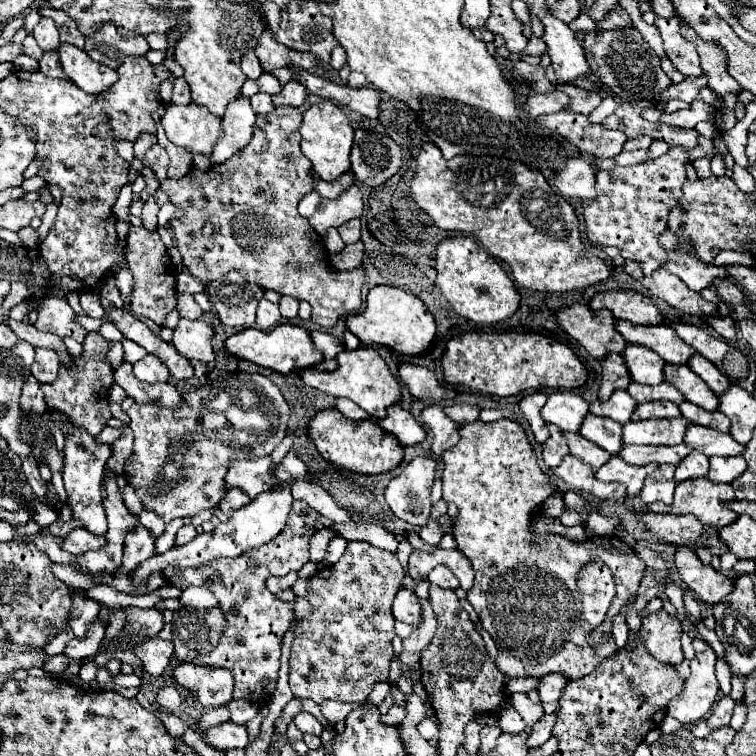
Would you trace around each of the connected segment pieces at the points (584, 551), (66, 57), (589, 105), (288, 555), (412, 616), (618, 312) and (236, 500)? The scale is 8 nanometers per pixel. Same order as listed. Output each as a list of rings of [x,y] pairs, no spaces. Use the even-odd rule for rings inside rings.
[[[500,419],[494,423],[474,421],[462,427],[462,441],[444,453],[444,473],[442,473],[442,499],[446,503],[454,503],[458,507],[458,515],[454,517],[452,535],[458,543],[458,549],[468,557],[474,567],[476,581],[468,593],[468,601],[478,613],[482,627],[490,633],[494,643],[498,645],[496,667],[502,675],[508,677],[544,677],[548,673],[560,673],[568,681],[580,679],[594,671],[598,661],[616,651],[612,639],[612,619],[618,615],[622,605],[638,593],[640,581],[644,577],[646,565],[638,559],[634,549],[626,545],[616,535],[606,535],[598,539],[588,539],[584,543],[574,543],[560,535],[534,537],[534,513],[540,513],[542,503],[556,491],[556,483],[552,483],[536,461],[536,453],[526,439],[524,429],[510,419]],[[598,559],[604,561],[616,579],[616,595],[612,605],[602,621],[606,625],[608,639],[590,635],[586,637],[578,625],[578,613],[582,609],[582,595],[576,587],[576,573],[584,563]]]
[[[62,43],[58,55],[68,79],[72,79],[84,93],[102,95],[118,81],[118,73],[114,69],[92,61],[86,51],[74,45]]]
[[[556,83],[556,89],[566,93],[570,97],[570,103],[568,103],[568,111],[572,113],[582,113],[582,115],[590,115],[602,101],[602,97],[594,91],[586,91],[582,87],[572,87],[572,85],[562,85],[562,83]]]
[[[294,501],[290,511],[288,525],[274,537],[270,543],[248,549],[236,559],[216,559],[208,565],[198,569],[176,569],[172,575],[166,575],[168,583],[186,589],[190,585],[208,587],[226,617],[226,627],[222,631],[218,647],[194,659],[196,665],[210,665],[210,667],[226,667],[234,673],[234,699],[248,699],[252,703],[264,705],[270,701],[270,695],[276,689],[278,669],[280,669],[282,635],[290,629],[294,621],[292,603],[278,601],[266,589],[266,579],[270,575],[288,575],[290,571],[298,571],[308,563],[308,541],[310,541],[310,527],[318,519],[318,513],[304,501]]]
[[[402,587],[394,599],[392,613],[394,613],[394,619],[398,621],[404,621],[408,625],[418,625],[420,623],[420,603],[418,603],[416,593]]]
[[[606,291],[598,293],[590,301],[590,309],[602,311],[610,309],[616,319],[626,319],[638,325],[658,325],[664,323],[664,315],[652,303],[650,297],[644,297],[636,291]]]
[[[232,487],[232,489],[228,489],[228,491],[226,491],[226,497],[220,501],[220,505],[218,505],[218,507],[222,509],[222,513],[224,513],[224,515],[228,515],[228,517],[230,517],[236,509],[244,507],[246,503],[250,503],[250,499],[248,499],[240,489],[234,489],[234,487]]]

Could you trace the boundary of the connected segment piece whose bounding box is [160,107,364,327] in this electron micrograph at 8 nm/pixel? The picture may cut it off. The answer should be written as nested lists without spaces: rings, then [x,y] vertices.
[[[276,107],[268,115],[258,115],[254,137],[242,153],[236,153],[222,165],[212,165],[208,171],[192,169],[178,181],[164,179],[160,187],[178,209],[186,211],[186,217],[170,221],[170,229],[190,275],[208,285],[224,277],[228,271],[238,271],[246,281],[258,283],[262,289],[274,289],[280,295],[308,301],[312,305],[312,321],[320,327],[334,327],[340,317],[362,311],[360,289],[364,283],[364,267],[350,273],[334,271],[328,263],[322,237],[296,209],[298,201],[314,189],[314,177],[310,173],[312,163],[300,149],[300,123],[302,113],[296,107]]]

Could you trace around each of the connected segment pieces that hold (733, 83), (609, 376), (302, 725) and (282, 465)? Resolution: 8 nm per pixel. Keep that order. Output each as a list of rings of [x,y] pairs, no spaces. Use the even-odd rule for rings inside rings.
[[[676,13],[676,17],[680,21],[682,37],[696,45],[696,51],[698,51],[700,61],[702,61],[702,71],[708,77],[708,87],[714,89],[714,93],[718,97],[724,97],[726,93],[736,93],[738,95],[742,89],[740,89],[738,81],[728,73],[728,53],[726,53],[726,49],[722,49],[722,45],[708,43],[704,39],[700,39],[698,33],[690,25],[686,25],[678,13]]]
[[[610,353],[604,361],[602,361],[602,385],[600,385],[600,393],[598,399],[600,401],[608,401],[610,395],[616,389],[628,389],[630,385],[630,375],[624,363],[624,357],[618,353]]]
[[[300,711],[298,715],[296,715],[296,719],[294,719],[294,725],[302,731],[302,733],[310,733],[310,735],[322,735],[322,723],[314,717],[314,715],[310,715],[310,713],[306,713],[306,711]]]
[[[288,451],[284,455],[284,459],[278,463],[276,467],[276,477],[280,481],[288,481],[288,479],[304,479],[306,475],[306,465],[292,453]]]

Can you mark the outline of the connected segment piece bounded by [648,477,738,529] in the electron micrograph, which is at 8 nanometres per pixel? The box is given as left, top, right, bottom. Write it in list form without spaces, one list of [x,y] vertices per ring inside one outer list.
[[[706,477],[702,479],[690,479],[682,481],[676,485],[676,495],[672,505],[664,503],[654,503],[648,507],[652,513],[676,513],[676,515],[686,515],[692,513],[698,519],[702,519],[708,525],[714,527],[726,527],[738,519],[736,513],[724,507],[724,503],[734,501],[734,489],[732,485],[716,485],[708,481]]]

